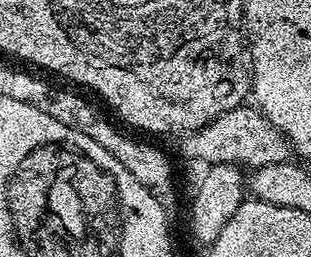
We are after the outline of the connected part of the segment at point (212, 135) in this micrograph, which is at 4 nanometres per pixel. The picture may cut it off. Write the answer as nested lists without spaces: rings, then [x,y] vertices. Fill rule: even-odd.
[[[243,105],[228,113],[220,113],[208,125],[189,135],[181,136],[182,155],[186,159],[195,159],[198,163],[213,165],[215,163],[232,163],[246,169],[284,163],[291,158],[292,148],[266,116],[254,105]]]

